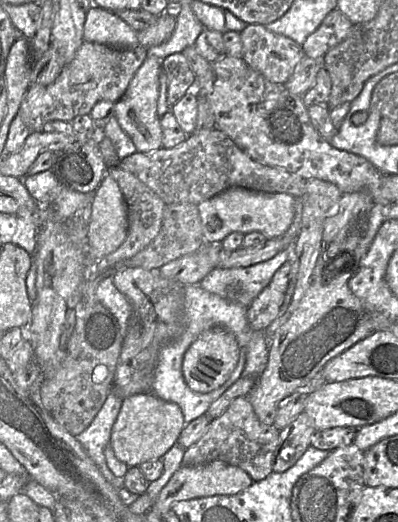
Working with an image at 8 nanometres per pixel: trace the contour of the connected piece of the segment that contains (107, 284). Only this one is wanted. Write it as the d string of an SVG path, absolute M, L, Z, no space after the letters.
M106 275L99 281L96 296L116 317L124 337L132 315L132 305L126 296L116 288L112 275Z

